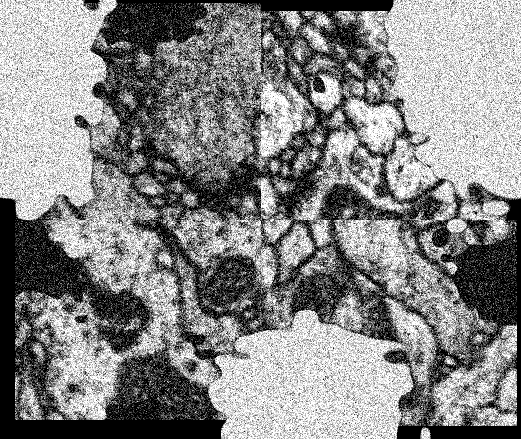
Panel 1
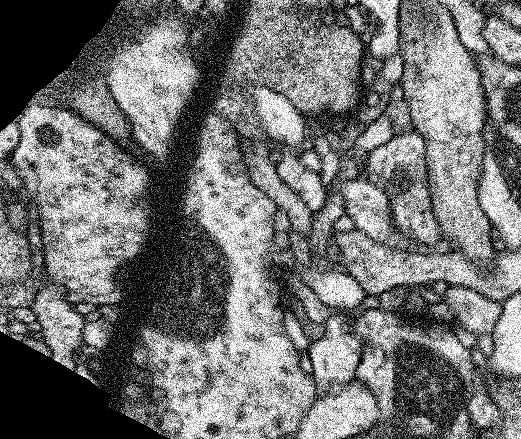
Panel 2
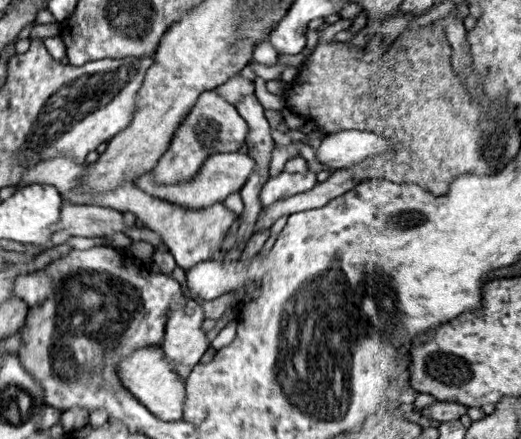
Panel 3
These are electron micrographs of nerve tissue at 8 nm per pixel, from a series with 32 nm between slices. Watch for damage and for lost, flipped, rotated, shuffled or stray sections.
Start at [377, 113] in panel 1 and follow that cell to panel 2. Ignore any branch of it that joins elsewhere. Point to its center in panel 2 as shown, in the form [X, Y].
[335, 361]

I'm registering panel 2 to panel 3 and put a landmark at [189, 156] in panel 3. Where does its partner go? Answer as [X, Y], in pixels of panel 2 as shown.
[409, 209]

